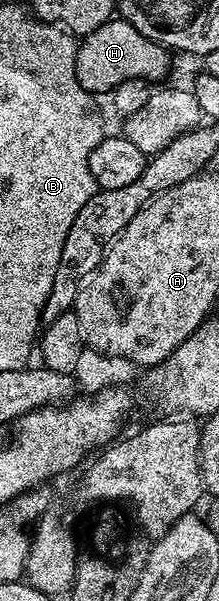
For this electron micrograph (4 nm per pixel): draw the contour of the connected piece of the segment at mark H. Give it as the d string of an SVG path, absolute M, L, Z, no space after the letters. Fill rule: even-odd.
M111 17L100 29L88 33L78 43L76 57L76 81L91 96L98 97L105 93L113 93L124 81L144 79L155 81L166 75L170 67L171 56L167 48L160 43L153 43L144 33L140 33L131 23L121 17Z

